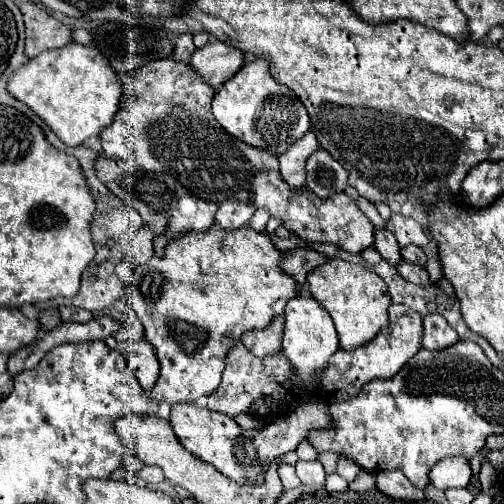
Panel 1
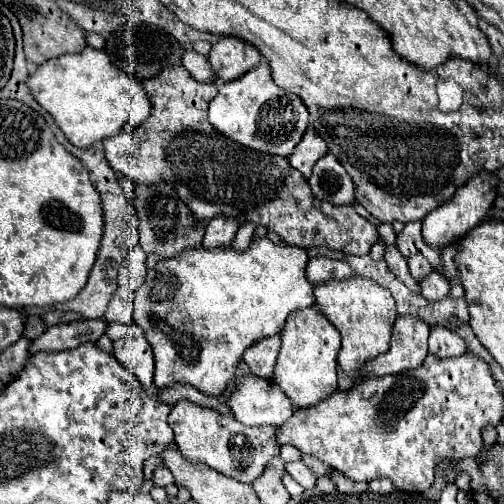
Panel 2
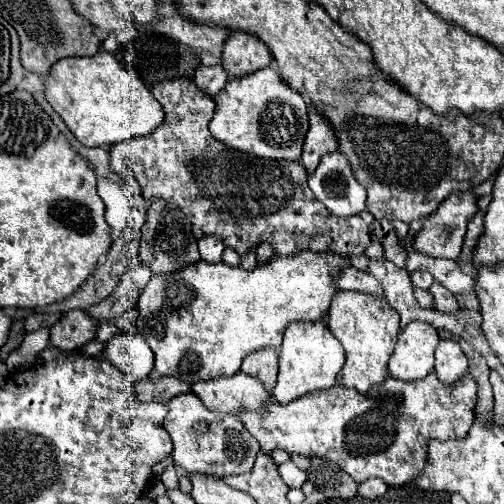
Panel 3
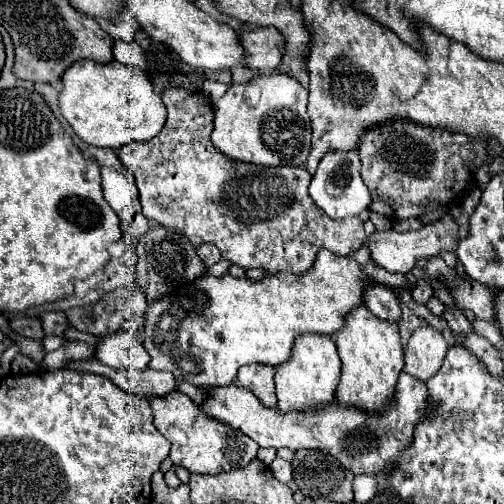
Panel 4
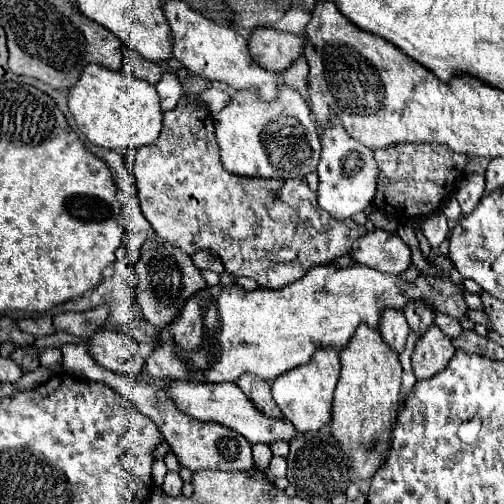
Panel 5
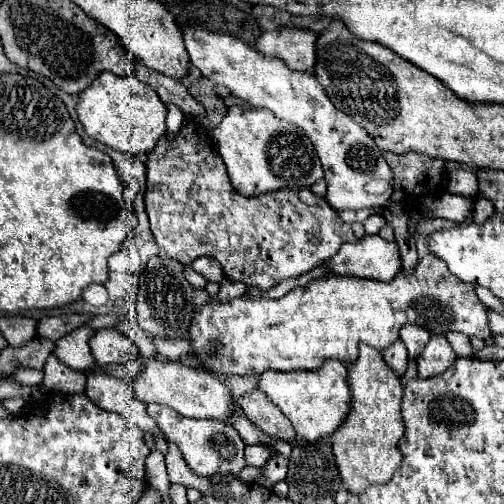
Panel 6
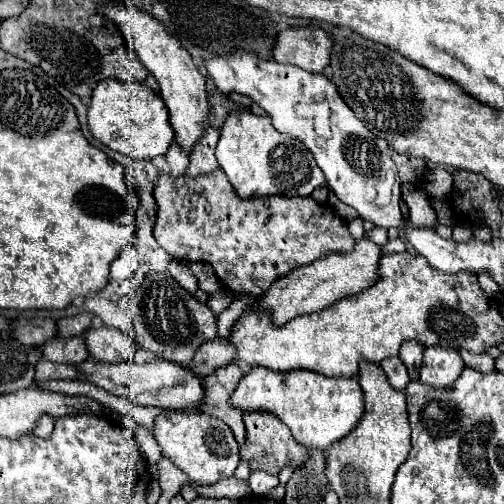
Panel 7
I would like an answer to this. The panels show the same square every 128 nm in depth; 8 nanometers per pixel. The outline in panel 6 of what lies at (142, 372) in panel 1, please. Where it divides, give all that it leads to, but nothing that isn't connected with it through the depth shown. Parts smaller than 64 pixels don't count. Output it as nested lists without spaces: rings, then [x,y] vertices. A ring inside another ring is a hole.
[[[96,330],[90,338],[90,348],[98,364],[126,364],[140,356],[136,344],[126,334],[104,334],[104,330]]]

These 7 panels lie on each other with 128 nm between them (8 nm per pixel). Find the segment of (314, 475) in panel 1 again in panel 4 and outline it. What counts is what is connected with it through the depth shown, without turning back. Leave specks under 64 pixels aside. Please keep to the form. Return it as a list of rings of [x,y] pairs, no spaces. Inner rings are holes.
[[[276,458],[268,468],[270,468],[272,474],[274,474],[280,482],[284,482],[284,484],[292,480],[292,468],[290,468],[290,462],[286,462],[286,460]]]

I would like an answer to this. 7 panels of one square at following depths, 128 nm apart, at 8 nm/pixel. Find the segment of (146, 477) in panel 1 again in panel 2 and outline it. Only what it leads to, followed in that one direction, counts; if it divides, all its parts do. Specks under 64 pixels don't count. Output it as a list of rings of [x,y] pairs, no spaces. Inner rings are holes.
[[[158,466],[156,468],[156,472],[154,472],[154,484],[156,486],[170,486],[170,484],[174,484],[174,476],[172,476],[172,472],[166,468],[166,466]]]

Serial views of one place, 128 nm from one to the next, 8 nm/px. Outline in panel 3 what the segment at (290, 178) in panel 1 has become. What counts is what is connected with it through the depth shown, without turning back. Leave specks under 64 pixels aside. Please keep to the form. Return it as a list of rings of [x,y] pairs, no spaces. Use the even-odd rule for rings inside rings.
[[[310,106],[308,110],[310,110],[308,112],[310,130],[306,134],[304,152],[302,152],[302,160],[300,162],[312,174],[324,154],[328,154],[332,150],[338,150],[338,142],[336,142],[336,134],[334,134],[332,124],[328,122],[328,118],[322,116],[322,112],[316,112],[314,106]]]

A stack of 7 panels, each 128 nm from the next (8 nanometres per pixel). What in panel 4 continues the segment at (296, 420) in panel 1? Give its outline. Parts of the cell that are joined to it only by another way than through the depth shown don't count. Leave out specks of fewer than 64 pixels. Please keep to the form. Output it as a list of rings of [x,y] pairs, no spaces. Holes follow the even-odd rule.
[[[178,390],[170,392],[168,396],[150,396],[148,402],[154,412],[154,426],[172,444],[170,460],[174,464],[184,466],[188,472],[196,472],[196,474],[230,472],[248,466],[256,458],[258,444],[252,438],[214,418],[204,416],[198,404],[188,400],[188,396],[180,394]]]

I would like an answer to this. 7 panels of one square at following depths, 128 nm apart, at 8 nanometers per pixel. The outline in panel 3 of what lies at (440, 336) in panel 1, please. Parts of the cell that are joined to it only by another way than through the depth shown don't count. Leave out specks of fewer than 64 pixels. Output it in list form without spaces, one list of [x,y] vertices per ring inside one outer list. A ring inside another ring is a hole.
[[[440,340],[436,348],[436,376],[440,382],[454,386],[468,372],[468,358],[454,340]]]

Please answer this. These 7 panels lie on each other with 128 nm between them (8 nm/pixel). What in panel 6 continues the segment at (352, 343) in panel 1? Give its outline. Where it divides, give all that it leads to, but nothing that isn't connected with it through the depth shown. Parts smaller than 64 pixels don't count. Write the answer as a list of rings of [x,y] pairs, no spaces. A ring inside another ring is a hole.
[[[360,344],[358,360],[348,368],[348,382],[352,390],[352,410],[342,428],[330,436],[330,442],[342,483],[349,492],[361,495],[368,486],[386,484],[402,462],[398,444],[404,436],[400,408],[404,388],[398,376],[382,362],[382,354],[366,344]]]

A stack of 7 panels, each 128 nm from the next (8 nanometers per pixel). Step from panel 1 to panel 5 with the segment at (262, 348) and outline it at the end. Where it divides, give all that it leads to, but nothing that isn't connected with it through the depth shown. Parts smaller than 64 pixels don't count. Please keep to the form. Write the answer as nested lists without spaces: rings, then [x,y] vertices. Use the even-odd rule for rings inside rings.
[[[242,376],[240,382],[236,382],[240,386],[240,390],[244,390],[244,394],[252,400],[252,404],[264,414],[264,416],[272,416],[272,418],[282,418],[280,408],[276,406],[276,402],[272,400],[270,394],[270,384],[266,380],[256,380],[256,376]]]

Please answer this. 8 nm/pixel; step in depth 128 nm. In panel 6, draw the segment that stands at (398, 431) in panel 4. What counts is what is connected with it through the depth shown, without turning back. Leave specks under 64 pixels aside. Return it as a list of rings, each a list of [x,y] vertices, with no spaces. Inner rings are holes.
[[[148,358],[142,362],[142,372],[130,382],[136,398],[142,404],[164,404],[186,418],[218,418],[226,420],[232,412],[230,390],[210,372],[186,366],[182,362],[162,362]]]

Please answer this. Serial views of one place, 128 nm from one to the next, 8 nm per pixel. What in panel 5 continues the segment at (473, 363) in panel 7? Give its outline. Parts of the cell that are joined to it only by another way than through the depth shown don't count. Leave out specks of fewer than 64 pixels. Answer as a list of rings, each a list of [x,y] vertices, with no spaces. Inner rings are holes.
[[[436,314],[436,326],[438,326],[448,338],[452,338],[452,340],[462,334],[460,322],[458,322],[458,320],[452,320],[450,316],[440,316],[440,314]]]

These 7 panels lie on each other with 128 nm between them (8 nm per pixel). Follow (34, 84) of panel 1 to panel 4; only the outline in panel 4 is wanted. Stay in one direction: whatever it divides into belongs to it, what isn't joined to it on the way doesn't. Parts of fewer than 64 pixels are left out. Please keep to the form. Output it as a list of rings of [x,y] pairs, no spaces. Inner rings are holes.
[[[78,60],[62,76],[62,90],[58,96],[60,112],[74,128],[74,132],[88,144],[100,148],[122,148],[130,140],[146,142],[154,138],[166,122],[166,108],[160,94],[154,90],[148,76],[134,66],[118,60],[98,64],[92,60]]]

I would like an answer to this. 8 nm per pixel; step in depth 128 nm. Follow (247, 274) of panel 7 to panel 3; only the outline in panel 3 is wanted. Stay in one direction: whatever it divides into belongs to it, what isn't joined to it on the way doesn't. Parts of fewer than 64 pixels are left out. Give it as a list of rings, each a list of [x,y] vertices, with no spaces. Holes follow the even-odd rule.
[[[174,78],[174,80],[158,82],[158,84],[154,84],[152,94],[154,94],[154,98],[164,106],[164,114],[166,114],[164,122],[160,124],[160,128],[156,128],[156,132],[152,132],[152,136],[142,136],[142,138],[132,138],[132,140],[120,142],[120,144],[112,144],[112,146],[110,146],[110,162],[132,162],[132,164],[130,164],[130,172],[132,172],[132,176],[136,178],[136,182],[140,184],[140,188],[142,188],[144,200],[146,200],[148,204],[152,204],[152,202],[156,202],[156,200],[162,200],[162,202],[166,202],[166,204],[176,204],[176,206],[180,208],[180,212],[190,220],[192,232],[194,232],[196,240],[200,240],[200,238],[204,238],[204,236],[212,236],[212,234],[214,234],[214,236],[220,236],[222,242],[224,242],[224,246],[226,246],[226,248],[232,248],[232,250],[238,252],[240,256],[244,256],[244,254],[248,254],[248,252],[254,252],[254,250],[256,250],[260,244],[264,244],[264,242],[268,242],[268,244],[274,248],[274,254],[276,254],[276,256],[296,256],[296,254],[300,254],[302,250],[318,250],[318,252],[324,252],[324,250],[326,250],[326,252],[336,252],[336,254],[342,254],[342,256],[360,256],[360,254],[364,252],[366,244],[370,242],[370,228],[368,228],[368,224],[366,224],[360,216],[350,216],[348,220],[340,220],[340,218],[332,216],[332,214],[324,208],[324,204],[320,204],[320,202],[312,196],[312,190],[310,190],[308,184],[306,184],[308,172],[304,170],[304,166],[302,166],[300,162],[264,160],[264,158],[248,156],[248,154],[242,154],[242,152],[238,152],[238,150],[234,150],[234,148],[228,148],[226,144],[220,144],[216,138],[212,138],[212,134],[210,134],[210,130],[208,130],[208,124],[210,124],[210,120],[212,120],[212,116],[214,116],[214,100],[208,98],[208,94],[200,92],[192,80],[188,80],[188,78]]]

